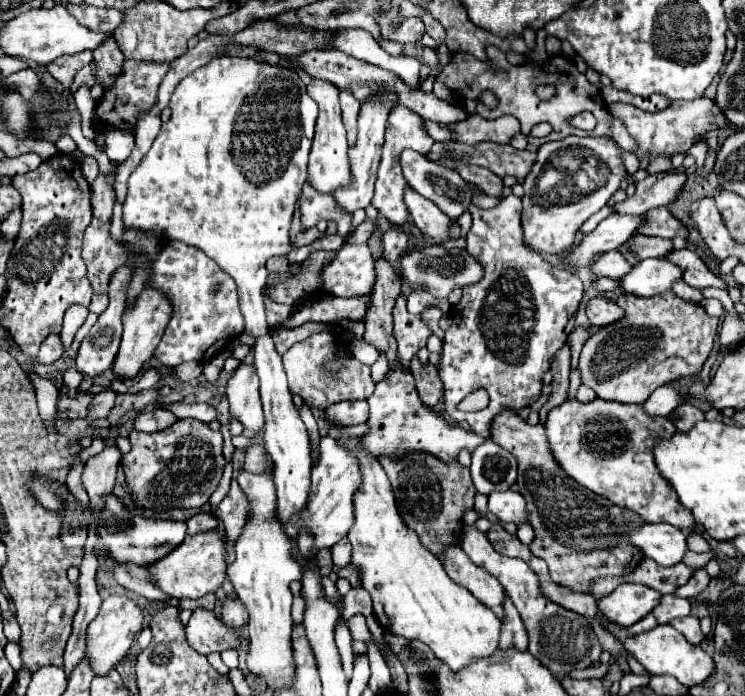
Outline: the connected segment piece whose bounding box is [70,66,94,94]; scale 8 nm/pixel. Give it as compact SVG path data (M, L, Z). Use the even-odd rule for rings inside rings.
M84 66L76 72L74 76L74 82L70 84L70 92L74 94L80 86L94 86L94 76L92 76L92 68L90 66Z

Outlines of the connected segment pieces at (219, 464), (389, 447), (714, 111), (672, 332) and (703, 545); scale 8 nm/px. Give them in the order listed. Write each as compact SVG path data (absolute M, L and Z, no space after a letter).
M186 418L154 434L132 430L128 438L132 450L122 456L122 468L136 508L158 512L160 508L162 512L172 508L188 510L200 508L210 500L226 466L220 432L210 430L204 422Z
M402 368L394 370L388 378L376 384L372 398L368 398L368 404L370 432L362 436L362 442L374 456L402 456L408 452L428 452L440 458L442 462L452 462L458 458L458 452L462 448L474 452L474 448L484 442L482 436L474 434L472 430L464 430L458 424L450 426L438 412L426 408L418 398L412 374L404 372Z
M698 98L698 100L692 100L692 102L676 100L676 102L672 102L672 106L660 110L660 112L654 112L654 114L644 112L644 110L632 106L632 104L608 104L608 110L618 120L622 120L626 124L630 136L636 140L638 160L642 160L646 152L652 152L652 158L656 158L658 154L674 156L678 152L686 152L686 150L690 150L694 136L704 136L706 132L724 128L728 124L724 114L716 106L716 102L712 102L708 98Z
M664 292L652 298L620 294L616 304L620 304L626 310L626 318L606 328L598 328L592 334L592 338L584 344L580 354L580 364L578 364L582 372L582 384L590 386L598 398L614 400L622 404L644 404L658 386L670 384L686 376L696 376L702 370L714 346L718 318L708 316L700 304L686 302L674 292Z
M692 532L692 534L688 534L688 548L692 552L708 552L710 550L710 544L708 544L708 540L702 534Z

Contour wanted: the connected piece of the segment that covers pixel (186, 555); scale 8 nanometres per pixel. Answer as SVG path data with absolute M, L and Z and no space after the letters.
M204 532L204 534L186 534L184 542L176 546L168 556L160 558L146 568L150 574L150 582L156 584L166 596L172 598L202 598L206 592L216 590L226 578L226 538L220 538L220 532Z

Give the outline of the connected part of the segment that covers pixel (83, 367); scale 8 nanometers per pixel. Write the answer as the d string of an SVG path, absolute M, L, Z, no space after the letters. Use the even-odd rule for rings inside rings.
M122 266L120 270L116 270L116 274L110 280L110 292L108 292L109 305L104 314L98 316L96 324L92 326L92 330L88 332L88 336L82 340L78 356L76 356L76 370L84 376L98 376L104 370L108 370L116 358L118 346L120 346L120 338L122 338L122 314L124 312L124 300L126 300L126 288L130 284L132 272L128 266Z

